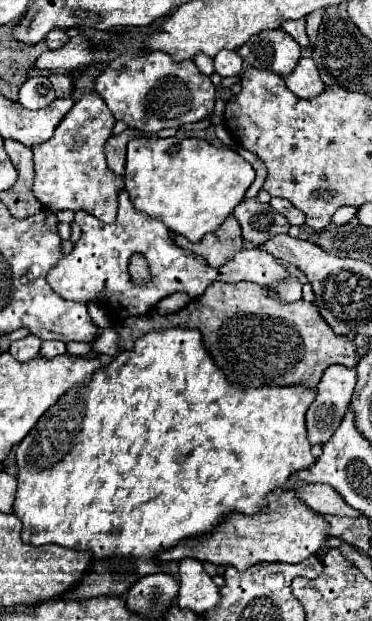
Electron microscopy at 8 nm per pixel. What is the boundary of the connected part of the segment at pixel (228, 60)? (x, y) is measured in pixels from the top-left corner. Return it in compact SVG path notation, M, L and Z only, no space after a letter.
M222 50L214 58L216 72L226 78L226 76L238 76L242 72L242 58L234 50Z

